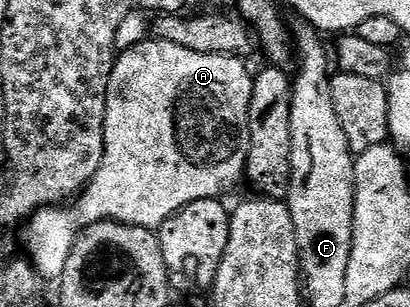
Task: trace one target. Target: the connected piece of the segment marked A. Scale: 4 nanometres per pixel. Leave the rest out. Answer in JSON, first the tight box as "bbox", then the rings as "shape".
{"bbox":[24,38,254,281],"shape":[[[152,38],[118,55],[113,61],[107,90],[105,153],[99,170],[95,170],[95,178],[68,206],[41,208],[24,225],[27,256],[42,281],[60,281],[77,237],[92,224],[114,220],[127,226],[157,230],[167,218],[183,210],[183,206],[224,197],[224,192],[231,191],[243,180],[253,141],[249,115],[254,73],[248,72],[245,64],[244,59],[235,56],[195,54],[195,50],[175,46],[175,42]]]}

